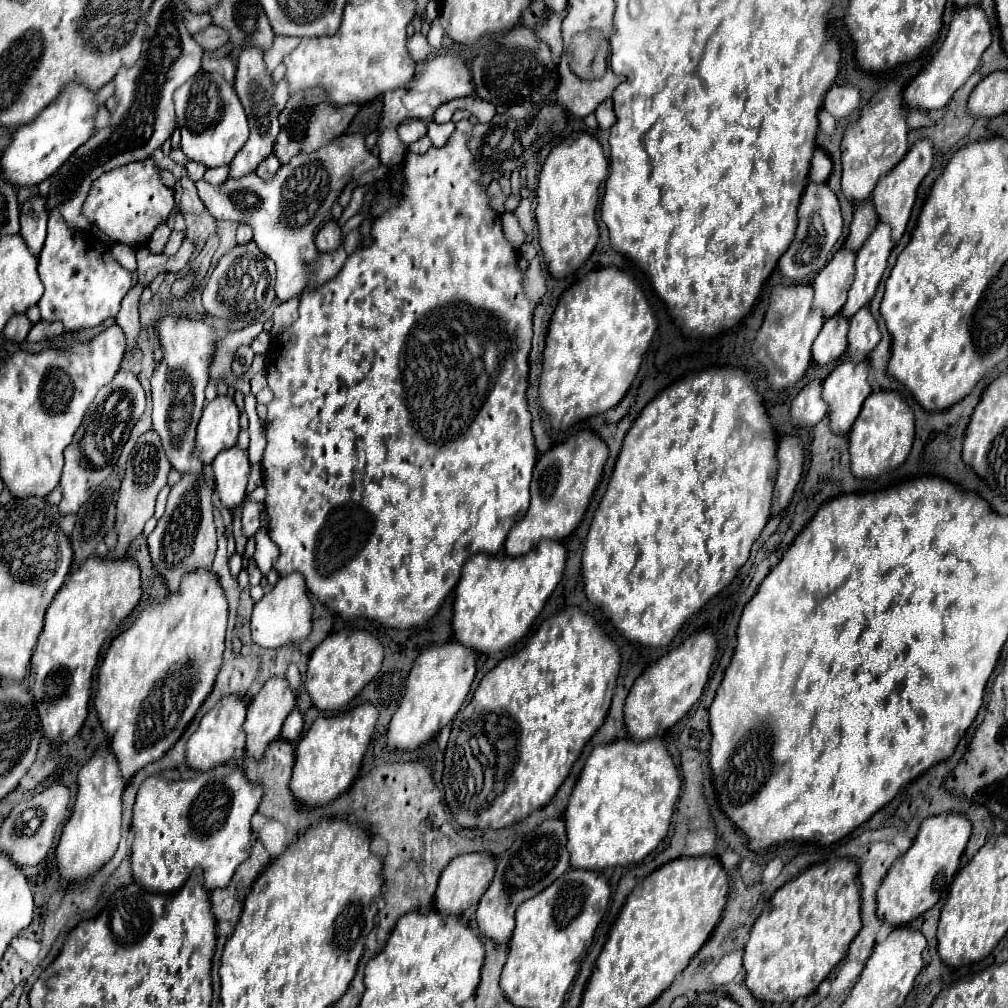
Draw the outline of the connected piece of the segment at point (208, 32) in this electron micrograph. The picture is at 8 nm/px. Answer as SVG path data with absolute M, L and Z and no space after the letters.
M210 24L210 26L206 26L204 30L200 30L198 34L194 34L194 40L196 40L204 50L210 50L210 52L212 52L212 50L228 44L228 32L222 30L222 28L218 28L218 26L214 26L214 24Z

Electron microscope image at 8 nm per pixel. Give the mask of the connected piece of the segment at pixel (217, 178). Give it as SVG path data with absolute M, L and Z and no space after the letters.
M220 166L220 168L208 168L206 174L204 174L204 180L208 184L224 184L228 180L228 168L226 166Z

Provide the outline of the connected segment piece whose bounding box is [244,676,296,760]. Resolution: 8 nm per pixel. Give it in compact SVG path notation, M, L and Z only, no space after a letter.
M276 676L262 686L256 698L248 704L248 716L244 722L244 732L248 736L246 756L260 760L264 748L280 736L282 724L294 706L296 694L286 678Z

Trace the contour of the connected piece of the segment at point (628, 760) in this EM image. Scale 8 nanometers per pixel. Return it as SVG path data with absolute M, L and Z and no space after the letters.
M658 736L634 742L630 738L596 746L574 786L570 804L564 812L570 866L584 870L604 870L608 866L628 866L644 860L668 834L674 804L680 794L680 778L672 756Z

